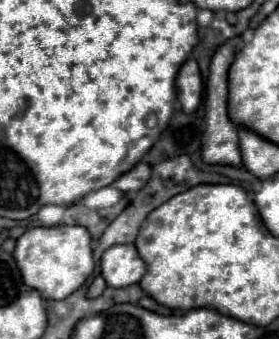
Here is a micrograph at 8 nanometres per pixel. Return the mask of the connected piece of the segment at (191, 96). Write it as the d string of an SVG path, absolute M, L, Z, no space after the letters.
M188 59L176 79L176 89L178 89L178 101L184 109L184 113L194 113L202 101L202 93L204 93L204 83L202 83L202 75L198 69L196 59Z

